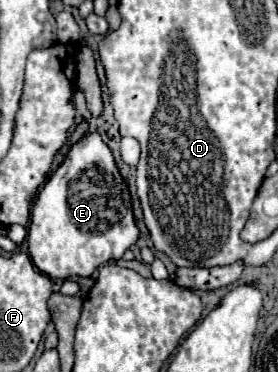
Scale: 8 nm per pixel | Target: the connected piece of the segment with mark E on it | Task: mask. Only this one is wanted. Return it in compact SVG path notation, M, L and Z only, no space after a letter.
M97 132L87 134L69 150L63 164L37 194L27 234L29 256L51 278L87 278L97 266L123 258L137 238L139 230L131 210L131 196L113 154Z

